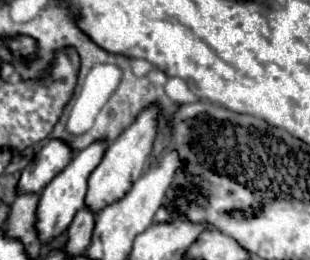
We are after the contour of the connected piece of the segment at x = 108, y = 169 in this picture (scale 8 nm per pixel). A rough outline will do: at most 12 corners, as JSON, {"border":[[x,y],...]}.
{"border":[[160,107],[114,139],[88,179],[92,211],[122,199],[142,175]]}

